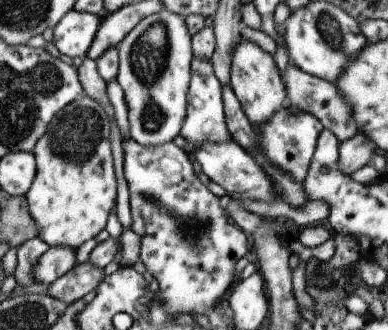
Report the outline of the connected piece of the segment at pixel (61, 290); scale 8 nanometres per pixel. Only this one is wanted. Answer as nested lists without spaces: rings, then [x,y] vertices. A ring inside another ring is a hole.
[[[89,261],[75,265],[63,276],[49,284],[47,294],[60,301],[72,303],[81,299],[87,292],[92,292],[101,282],[102,270]]]

